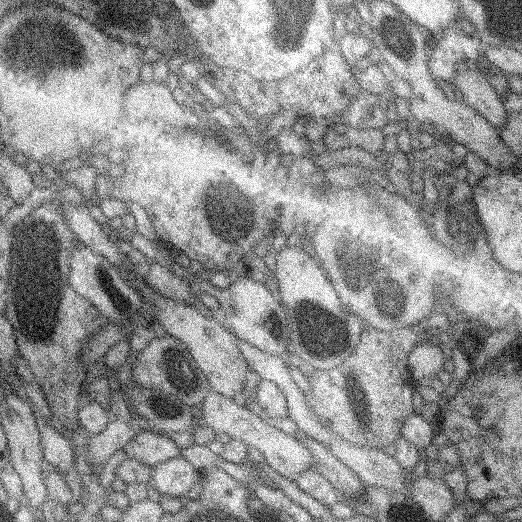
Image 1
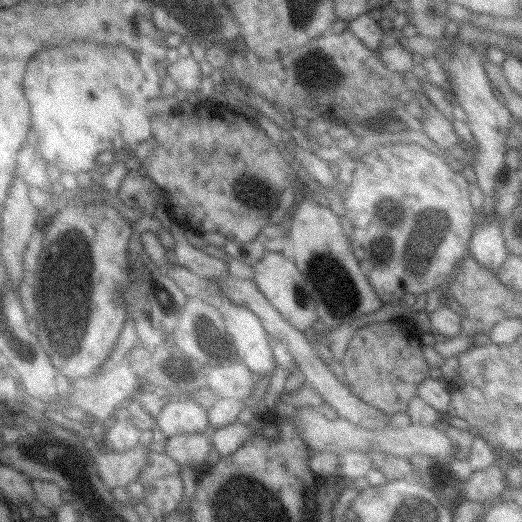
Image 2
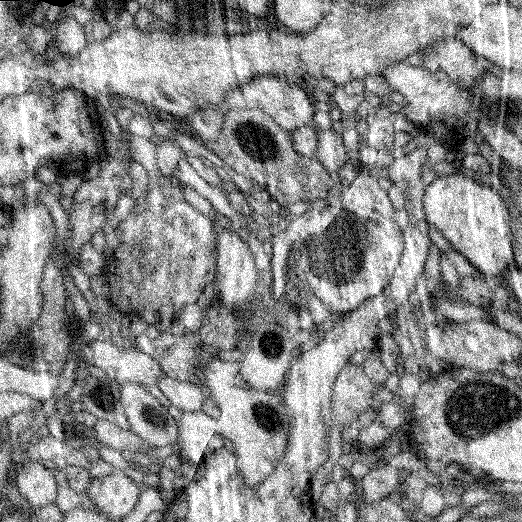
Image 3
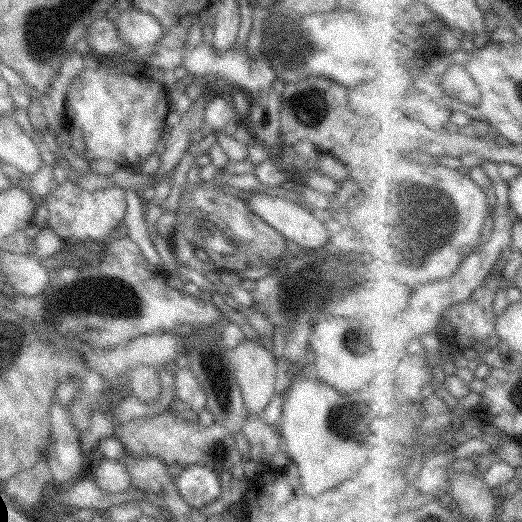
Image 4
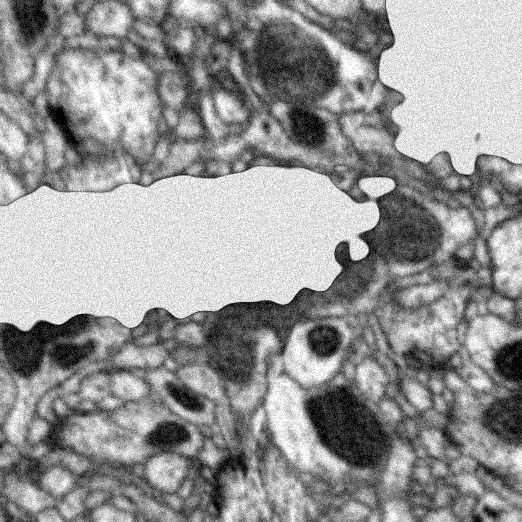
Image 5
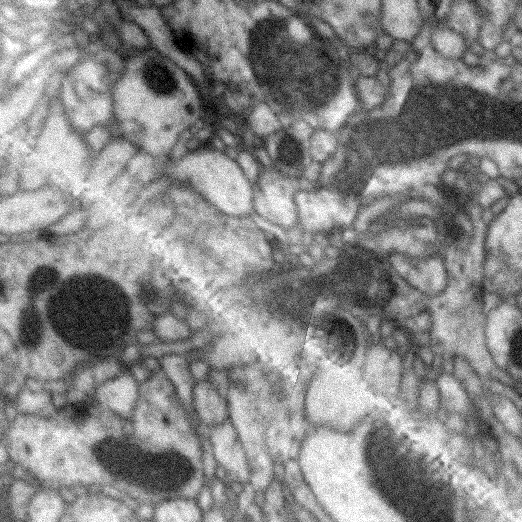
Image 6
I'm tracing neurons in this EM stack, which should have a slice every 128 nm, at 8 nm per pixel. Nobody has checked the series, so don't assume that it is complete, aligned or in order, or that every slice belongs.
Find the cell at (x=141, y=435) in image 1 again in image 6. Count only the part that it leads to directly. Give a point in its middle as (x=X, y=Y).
(x=179, y=521)

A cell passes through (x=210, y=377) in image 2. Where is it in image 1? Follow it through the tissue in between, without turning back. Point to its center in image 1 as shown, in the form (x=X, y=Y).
(x=287, y=457)

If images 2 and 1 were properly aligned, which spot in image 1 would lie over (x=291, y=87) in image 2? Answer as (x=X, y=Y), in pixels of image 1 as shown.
(x=267, y=109)

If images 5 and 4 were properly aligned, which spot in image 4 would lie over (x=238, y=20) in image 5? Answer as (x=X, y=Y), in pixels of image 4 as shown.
(x=249, y=24)

